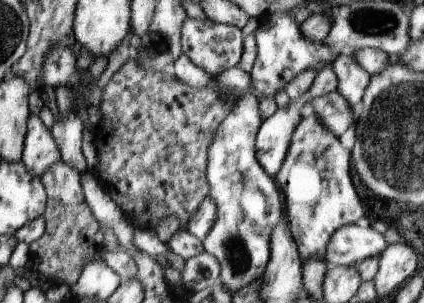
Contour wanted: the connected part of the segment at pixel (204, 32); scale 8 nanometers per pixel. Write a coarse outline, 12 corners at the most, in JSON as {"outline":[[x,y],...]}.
{"outline":[[187,18],[181,55],[220,75],[243,54],[236,26]]}

